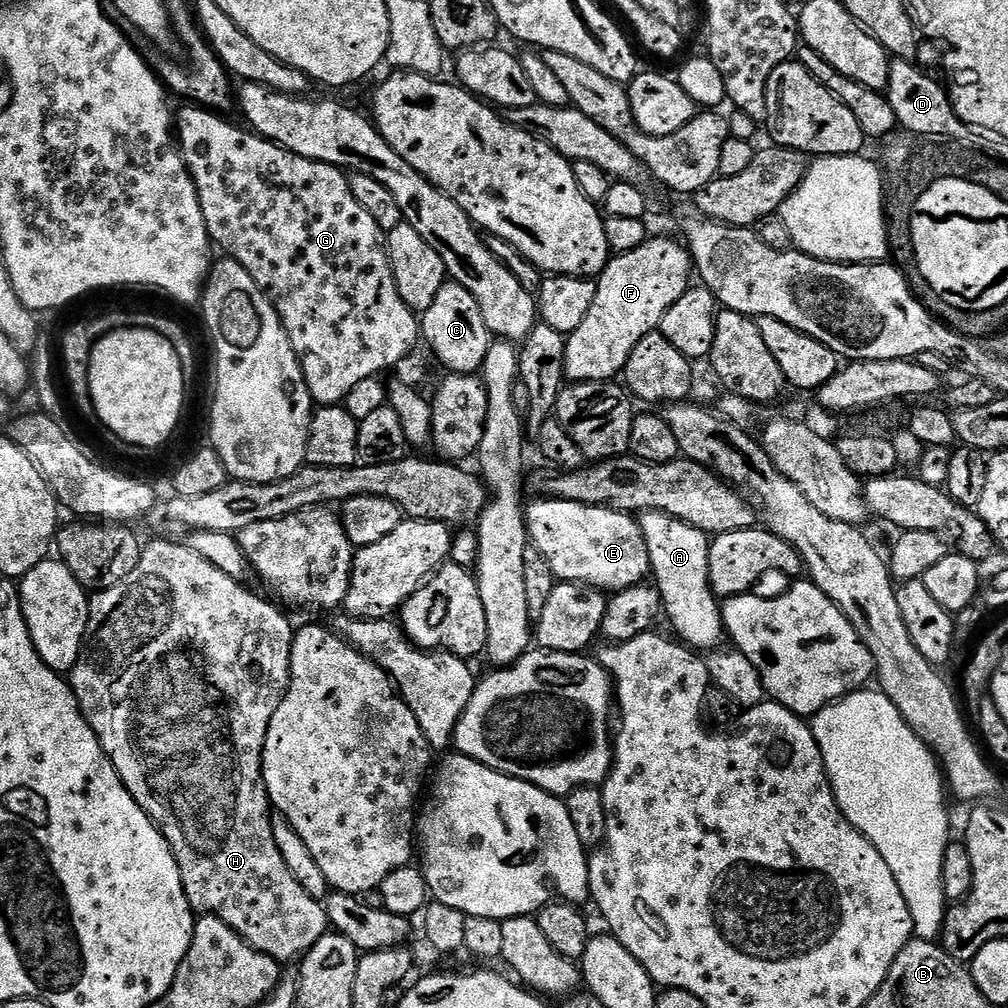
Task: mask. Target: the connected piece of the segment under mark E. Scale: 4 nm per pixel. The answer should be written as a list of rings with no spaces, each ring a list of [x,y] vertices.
[[[536,498],[533,501],[526,508],[528,538],[531,547],[538,549],[542,558],[550,562],[550,570],[554,570],[557,581],[588,584],[605,594],[615,594],[649,579],[652,570],[650,554],[646,550],[646,538],[642,538],[642,530],[635,515],[616,512],[599,504],[579,504],[551,498]]]

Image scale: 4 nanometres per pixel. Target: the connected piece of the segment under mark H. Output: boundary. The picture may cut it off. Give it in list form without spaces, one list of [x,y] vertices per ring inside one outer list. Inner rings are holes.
[[[156,540],[153,544],[143,545],[138,566],[134,566],[134,570],[130,570],[130,574],[126,574],[126,578],[122,578],[118,586],[101,588],[91,593],[84,649],[80,651],[78,662],[70,673],[72,693],[78,698],[80,712],[94,730],[134,802],[138,802],[140,809],[155,822],[157,830],[167,838],[168,845],[172,847],[182,886],[186,890],[186,898],[193,913],[217,916],[243,940],[250,942],[254,950],[281,962],[299,961],[330,928],[323,903],[312,898],[295,881],[294,875],[283,861],[277,843],[274,842],[270,801],[262,770],[262,754],[270,718],[274,718],[274,710],[278,710],[282,698],[288,693],[293,635],[294,624],[274,605],[267,604],[260,596],[255,596],[248,586],[230,578],[230,574],[222,574],[218,566],[206,562],[206,558],[188,547],[187,543],[171,544],[168,540]]]

